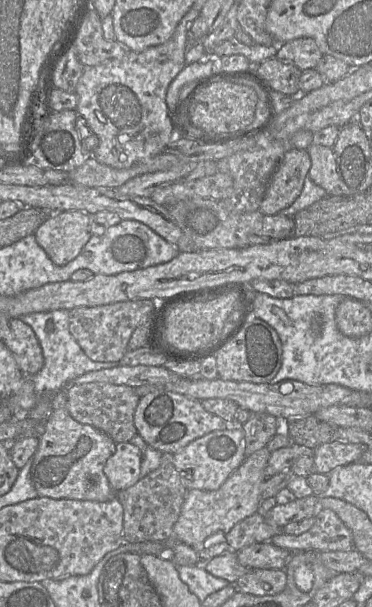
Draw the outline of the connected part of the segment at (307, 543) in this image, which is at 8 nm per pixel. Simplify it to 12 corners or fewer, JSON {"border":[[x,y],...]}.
{"border":[[321,509],[301,535],[282,532],[269,542],[289,552],[353,549],[351,531]]}

